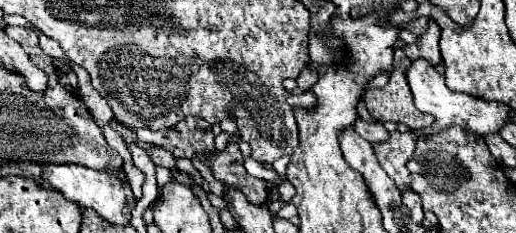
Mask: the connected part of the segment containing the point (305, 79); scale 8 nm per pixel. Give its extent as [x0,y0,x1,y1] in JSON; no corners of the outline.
[296,66,318,90]

